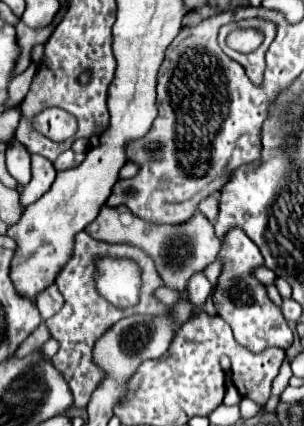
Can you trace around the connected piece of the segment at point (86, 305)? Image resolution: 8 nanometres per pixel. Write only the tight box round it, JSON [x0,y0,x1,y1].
[46,231,170,409]

